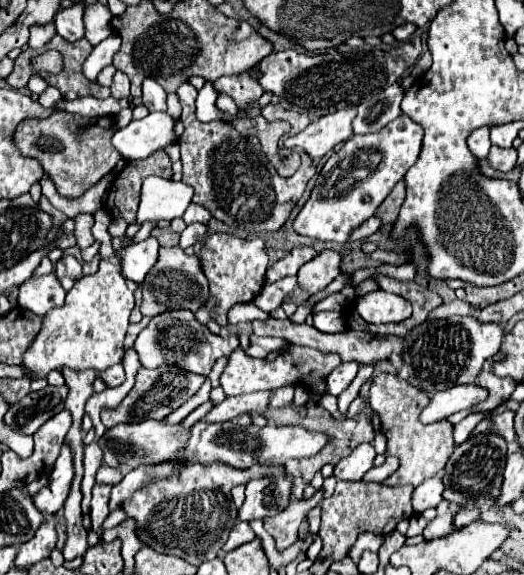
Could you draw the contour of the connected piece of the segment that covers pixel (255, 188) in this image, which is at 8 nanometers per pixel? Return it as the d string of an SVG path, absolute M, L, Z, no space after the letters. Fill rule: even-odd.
M184 82L176 94L180 96L180 120L184 122L184 134L178 138L184 166L182 182L194 188L192 200L210 210L214 218L228 226L242 228L248 234L280 230L302 198L308 180L316 174L316 164L312 160L302 160L294 176L282 178L274 166L264 160L256 136L244 138L230 124L202 124L196 120L194 102L198 90L190 82Z

